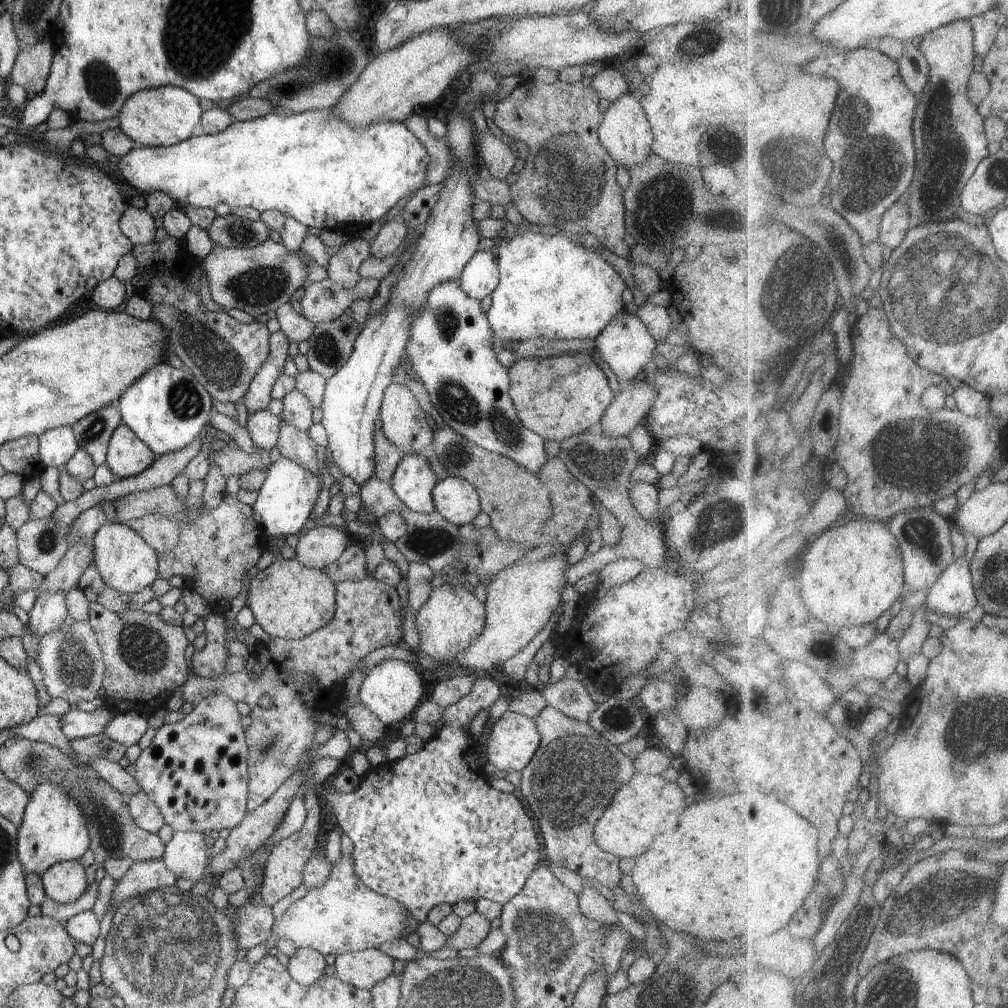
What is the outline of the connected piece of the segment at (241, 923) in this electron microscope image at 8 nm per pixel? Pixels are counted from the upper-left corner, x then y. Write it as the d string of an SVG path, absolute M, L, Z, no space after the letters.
M216 886L212 890L209 900L216 906L217 910L224 912L234 924L238 949L249 951L256 945L266 943L271 937L273 924L275 922L272 907L263 904L246 903L236 908L228 901L228 895L222 888Z

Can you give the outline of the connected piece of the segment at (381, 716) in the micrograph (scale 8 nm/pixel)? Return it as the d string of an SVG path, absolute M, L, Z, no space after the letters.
M383 660L382 663L374 666L366 674L366 679L360 687L360 700L362 704L386 726L399 725L403 720L417 710L421 705L420 701L424 696L424 685L418 672L411 663L404 660Z

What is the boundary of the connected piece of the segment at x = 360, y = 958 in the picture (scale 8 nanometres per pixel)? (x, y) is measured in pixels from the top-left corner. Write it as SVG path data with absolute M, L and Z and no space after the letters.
M365 949L336 956L337 978L345 984L370 991L394 972L394 962L384 952Z

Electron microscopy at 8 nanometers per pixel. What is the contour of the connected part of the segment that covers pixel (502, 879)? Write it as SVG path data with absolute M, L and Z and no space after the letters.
M478 678L470 694L446 706L444 724L416 754L407 753L400 760L371 765L361 777L358 789L350 794L340 794L333 788L327 793L336 823L354 843L351 856L356 878L376 894L400 902L417 923L427 921L432 908L440 904L452 906L461 900L476 903L487 899L504 906L543 862L536 820L517 792L505 794L490 786L480 762L478 741L470 732L473 719L481 710L490 711L500 696L502 690L496 682Z

